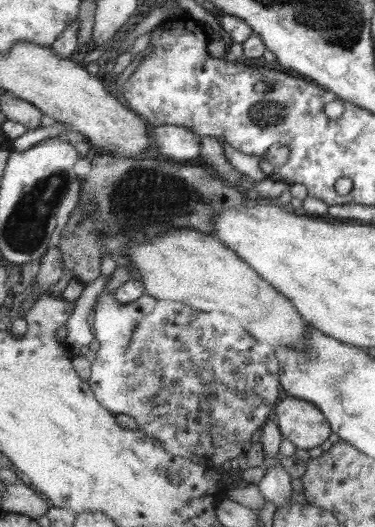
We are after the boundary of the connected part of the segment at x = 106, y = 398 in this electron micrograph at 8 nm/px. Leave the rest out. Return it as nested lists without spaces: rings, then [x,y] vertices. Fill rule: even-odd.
[[[102,289],[97,296],[93,308],[93,336],[95,341],[99,343],[99,349],[95,353],[95,359],[91,363],[91,371],[89,376],[89,388],[96,395],[101,407],[108,408],[113,413],[129,413],[129,403],[127,403],[127,387],[125,383],[125,375],[123,375],[123,365],[125,348],[131,340],[131,335],[135,331],[135,327],[140,323],[141,319],[148,315],[157,306],[158,300],[153,296],[143,294],[135,301],[129,303],[118,302],[113,293]]]

